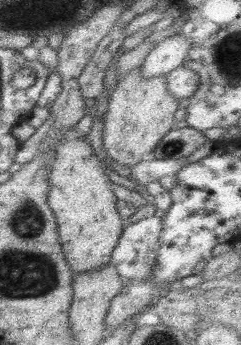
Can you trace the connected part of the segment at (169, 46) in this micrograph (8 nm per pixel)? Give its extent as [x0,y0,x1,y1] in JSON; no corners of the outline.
[140,33,190,78]

